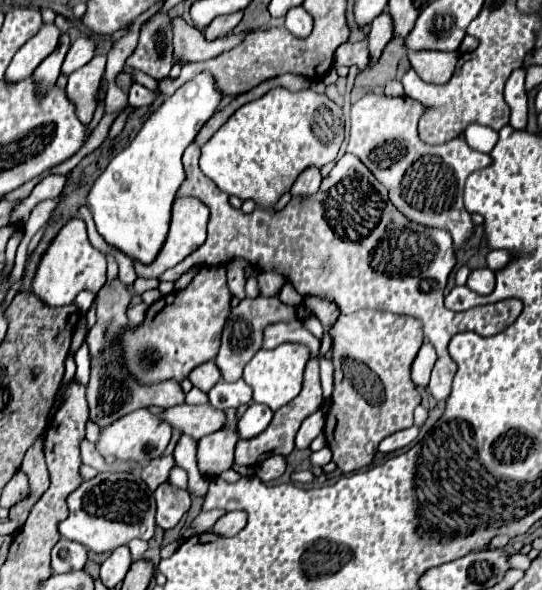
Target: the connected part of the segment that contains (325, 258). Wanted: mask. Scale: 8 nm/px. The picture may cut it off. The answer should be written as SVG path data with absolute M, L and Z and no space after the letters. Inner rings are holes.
M190 145L184 153L186 181L178 197L196 197L208 205L208 239L178 263L178 267L164 271L160 275L162 281L176 281L194 265L226 265L234 257L244 257L260 271L276 271L286 277L302 297L330 295L342 313L374 309L412 315L422 321L424 337L438 353L428 383L428 391L438 401L444 401L450 393L458 369L448 355L448 341L460 331L478 331L484 337L496 335L522 313L522 301L518 299L506 299L463 312L448 311L444 307L444 285L456 265L450 233L410 223L390 203L388 191L352 153L338 159L324 177L312 207L300 209L298 203L290 201L282 211L256 207L252 213L244 213L226 203L228 195L202 173L198 159L200 147ZM358 229L368 229L368 233L358 237Z

